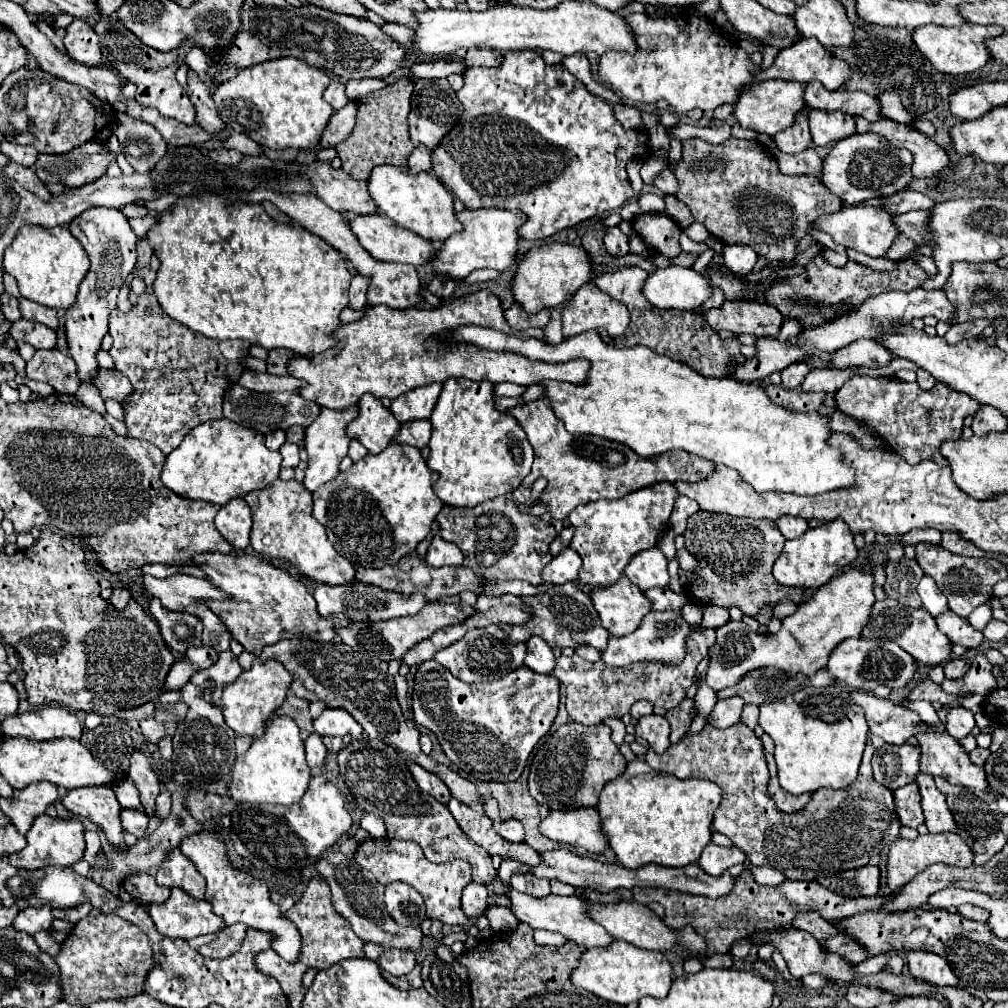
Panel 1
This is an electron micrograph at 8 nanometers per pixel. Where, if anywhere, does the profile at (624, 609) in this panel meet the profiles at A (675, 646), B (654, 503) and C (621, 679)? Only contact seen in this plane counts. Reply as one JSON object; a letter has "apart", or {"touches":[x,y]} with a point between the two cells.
{"A":{"touches":[635,629]},"B":{"touches":[610,584]},"C":"apart"}

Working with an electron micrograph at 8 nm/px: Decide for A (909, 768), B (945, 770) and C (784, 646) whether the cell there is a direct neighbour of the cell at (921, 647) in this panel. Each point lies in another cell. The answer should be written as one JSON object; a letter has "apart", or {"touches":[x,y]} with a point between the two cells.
{"A":"apart","B":"apart","C":{"touches":[868,618]}}

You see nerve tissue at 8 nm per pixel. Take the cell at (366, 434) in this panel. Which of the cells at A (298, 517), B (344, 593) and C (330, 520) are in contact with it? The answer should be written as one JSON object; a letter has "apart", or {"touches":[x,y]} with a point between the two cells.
{"A":"apart","B":"apart","C":{"touches":[381,451]}}

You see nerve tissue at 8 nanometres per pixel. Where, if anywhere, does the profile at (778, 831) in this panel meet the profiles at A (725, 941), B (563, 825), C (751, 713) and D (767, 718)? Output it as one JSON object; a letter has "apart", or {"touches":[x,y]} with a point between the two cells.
{"A":{"touches":[801,880]},"B":"apart","C":{"touches":[746,726]},"D":{"touches":[848,784]}}

